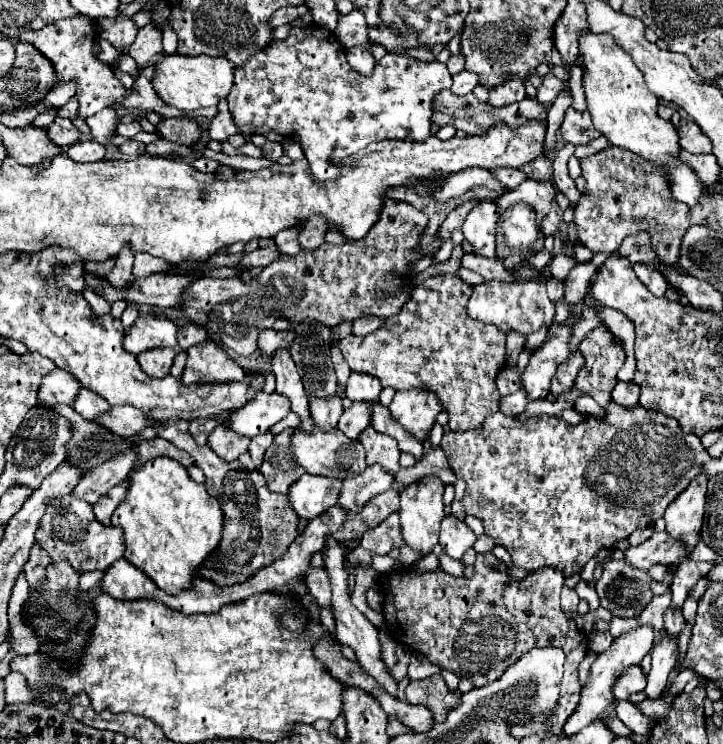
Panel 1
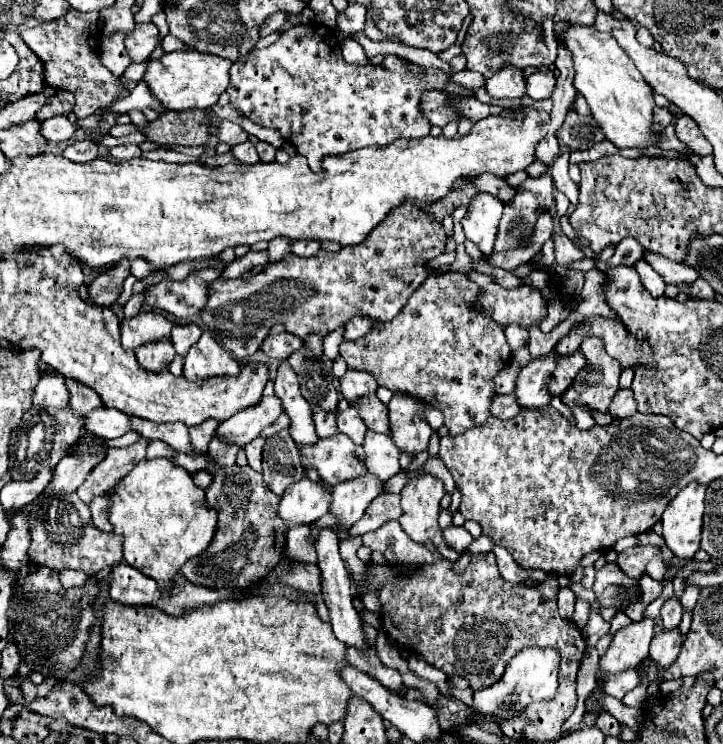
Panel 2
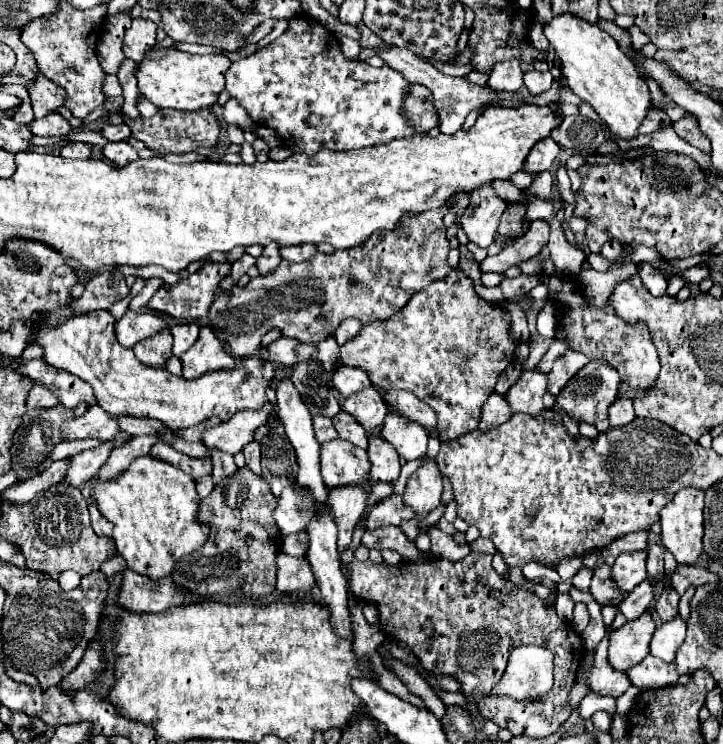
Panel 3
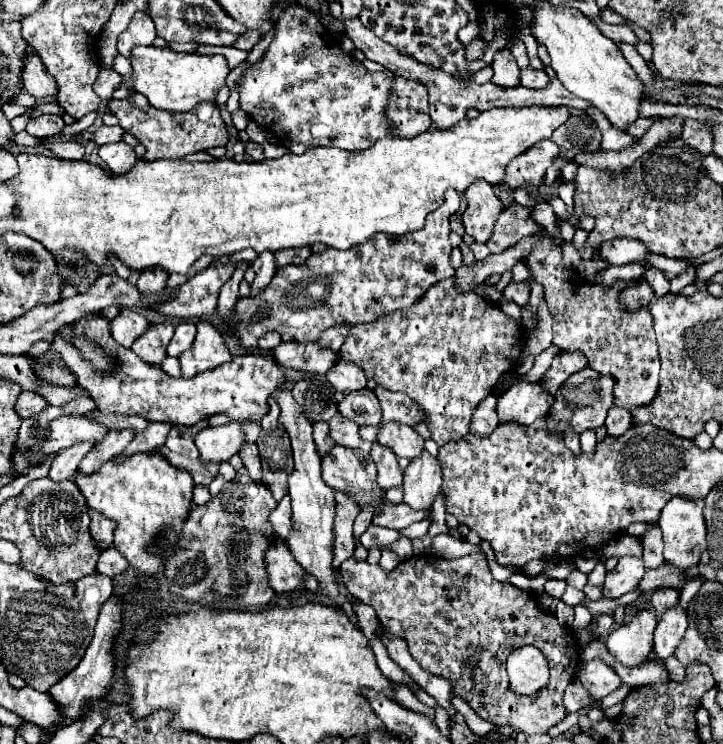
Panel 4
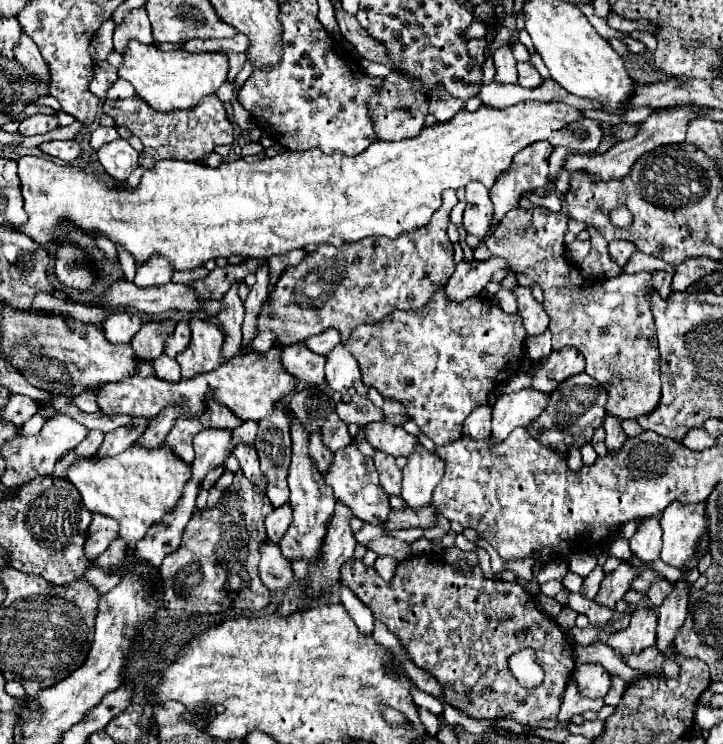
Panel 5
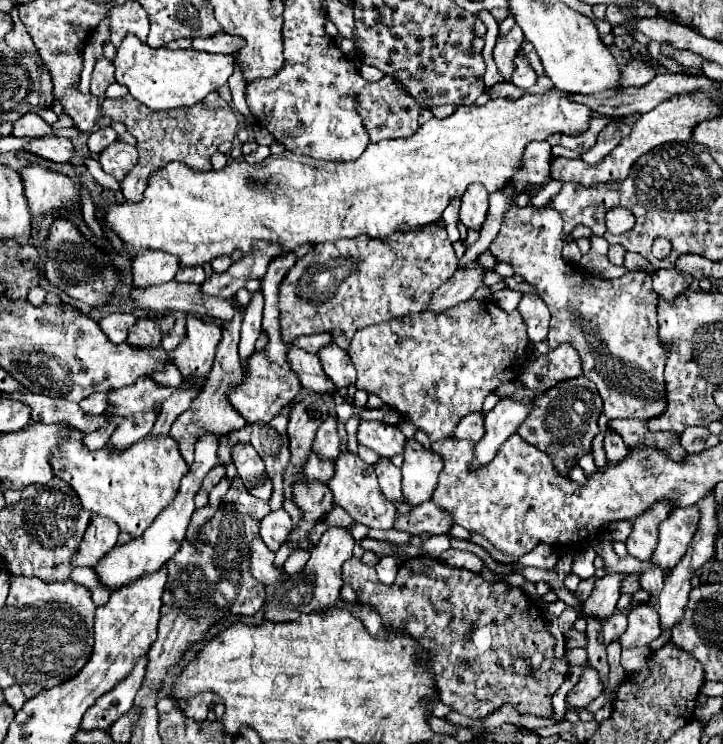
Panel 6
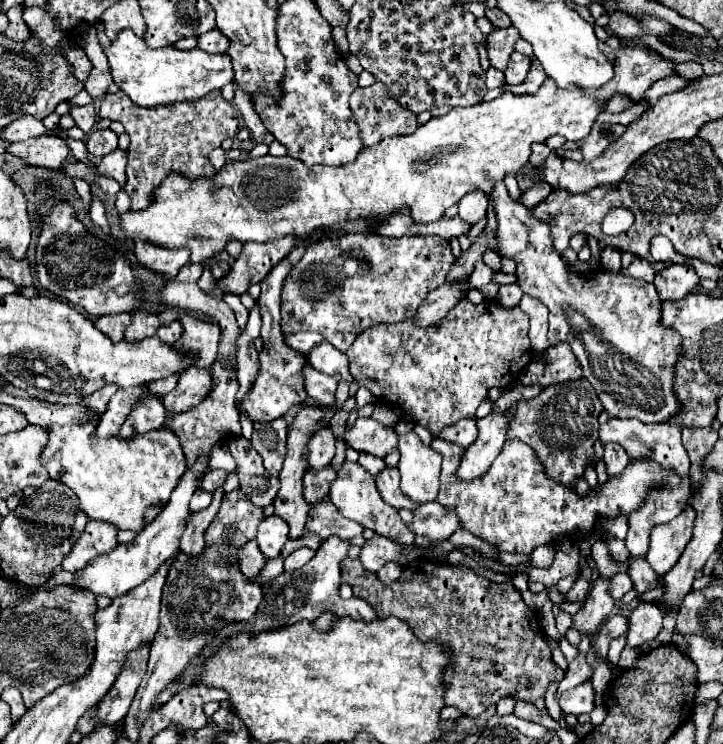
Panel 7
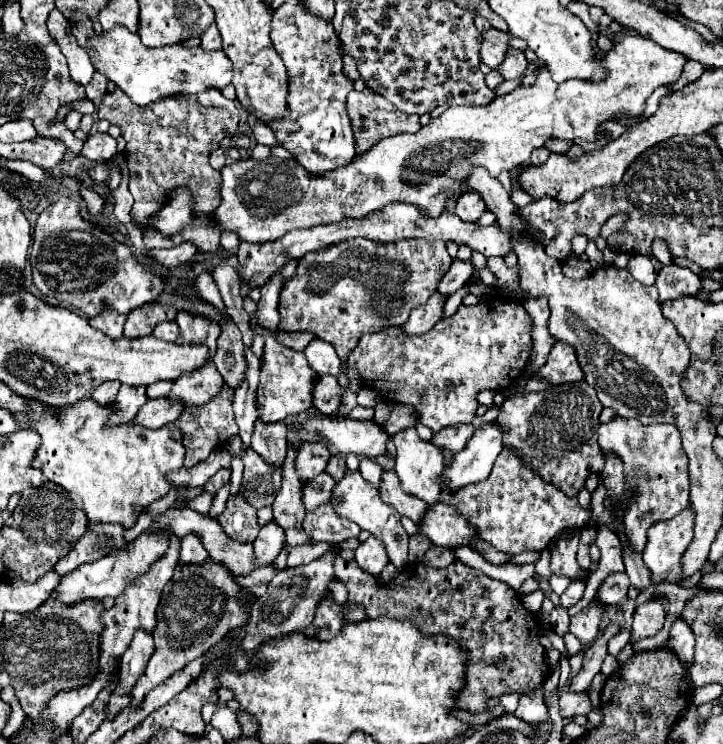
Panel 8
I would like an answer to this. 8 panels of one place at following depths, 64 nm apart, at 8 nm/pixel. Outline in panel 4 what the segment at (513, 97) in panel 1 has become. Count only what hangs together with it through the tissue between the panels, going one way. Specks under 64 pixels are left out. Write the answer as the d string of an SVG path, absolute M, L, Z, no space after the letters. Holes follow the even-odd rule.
M508 48L496 52L492 68L494 68L494 78L492 78L494 84L504 88L514 88L520 84L520 68Z

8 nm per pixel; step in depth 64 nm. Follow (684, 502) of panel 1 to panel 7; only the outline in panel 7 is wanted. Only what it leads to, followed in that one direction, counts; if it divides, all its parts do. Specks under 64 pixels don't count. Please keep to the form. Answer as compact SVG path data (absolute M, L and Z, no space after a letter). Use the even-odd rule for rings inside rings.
M688 506L684 512L680 512L680 516L676 516L668 524L658 524L656 528L652 528L650 548L644 558L660 578L676 564L680 552L684 552L686 544L690 542L694 518L696 512L692 506Z

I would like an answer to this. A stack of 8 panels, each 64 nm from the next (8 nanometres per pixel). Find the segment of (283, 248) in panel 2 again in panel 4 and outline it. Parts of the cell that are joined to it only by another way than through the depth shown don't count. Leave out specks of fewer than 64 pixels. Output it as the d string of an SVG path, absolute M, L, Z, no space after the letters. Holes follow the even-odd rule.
M262 252L256 262L252 264L252 268L256 270L256 280L252 282L252 292L250 296L256 296L256 292L260 292L260 288L266 288L276 272L276 264L274 264L274 254L272 252Z

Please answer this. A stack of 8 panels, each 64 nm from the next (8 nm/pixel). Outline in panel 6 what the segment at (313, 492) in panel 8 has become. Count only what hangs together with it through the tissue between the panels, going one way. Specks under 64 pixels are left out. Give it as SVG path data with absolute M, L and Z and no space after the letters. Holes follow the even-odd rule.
M310 454L308 462L306 462L306 466L304 466L304 478L306 478L308 482L320 480L322 484L326 484L332 476L334 476L334 462L318 460L314 454Z

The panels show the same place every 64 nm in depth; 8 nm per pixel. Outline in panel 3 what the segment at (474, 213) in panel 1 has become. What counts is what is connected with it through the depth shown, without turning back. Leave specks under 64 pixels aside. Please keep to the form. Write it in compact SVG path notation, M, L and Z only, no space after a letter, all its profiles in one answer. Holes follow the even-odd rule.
M482 184L470 192L470 204L460 218L462 230L480 248L488 248L494 242L494 234L502 212L506 210L504 200L496 194L490 184Z

